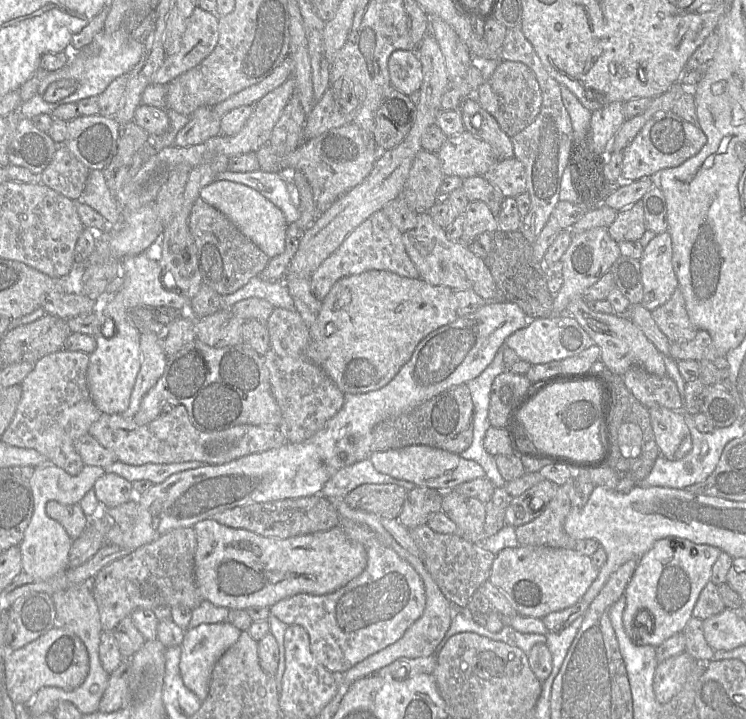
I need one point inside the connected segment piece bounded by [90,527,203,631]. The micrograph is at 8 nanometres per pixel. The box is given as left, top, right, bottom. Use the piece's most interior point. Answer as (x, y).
(161, 573)

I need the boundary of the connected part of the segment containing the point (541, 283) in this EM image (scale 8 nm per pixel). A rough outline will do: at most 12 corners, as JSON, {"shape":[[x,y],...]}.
{"shape":[[519,230],[491,233],[485,262],[501,299],[555,315],[541,261]]}

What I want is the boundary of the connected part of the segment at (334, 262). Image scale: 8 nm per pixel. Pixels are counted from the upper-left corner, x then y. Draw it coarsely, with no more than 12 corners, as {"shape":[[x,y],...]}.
{"shape":[[382,210],[309,278],[321,303],[336,281],[370,270],[417,278],[402,233]]}

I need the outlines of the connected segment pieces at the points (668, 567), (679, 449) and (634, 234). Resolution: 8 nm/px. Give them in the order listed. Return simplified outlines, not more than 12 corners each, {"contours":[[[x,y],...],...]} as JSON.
{"contours":[[[658,540],[638,559],[622,623],[657,648],[682,632],[718,547]],[[648,410],[659,455],[683,459],[692,449],[684,410]],[[641,201],[619,211],[607,228],[617,243],[646,230]]]}

